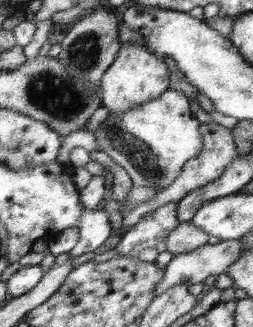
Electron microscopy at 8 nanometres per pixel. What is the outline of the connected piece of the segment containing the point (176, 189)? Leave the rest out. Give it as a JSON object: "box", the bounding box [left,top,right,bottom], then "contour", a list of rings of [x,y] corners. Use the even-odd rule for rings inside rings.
{"box":[112,121,237,236],"contour":[[[210,121],[209,123],[201,124],[201,131],[203,135],[203,148],[201,148],[201,152],[199,152],[197,156],[191,158],[191,160],[182,167],[180,175],[169,184],[166,189],[161,189],[150,201],[137,205],[134,209],[131,209],[131,211],[121,212],[123,216],[123,225],[121,225],[121,229],[117,228],[116,231],[112,230],[112,234],[115,236],[125,234],[147,213],[155,211],[159,207],[173,201],[181,202],[189,193],[196,190],[202,190],[207,184],[219,180],[219,177],[223,174],[227,165],[231,165],[235,158],[237,158],[237,143],[235,143],[235,139],[233,139],[233,129],[229,129],[215,121]]]}

